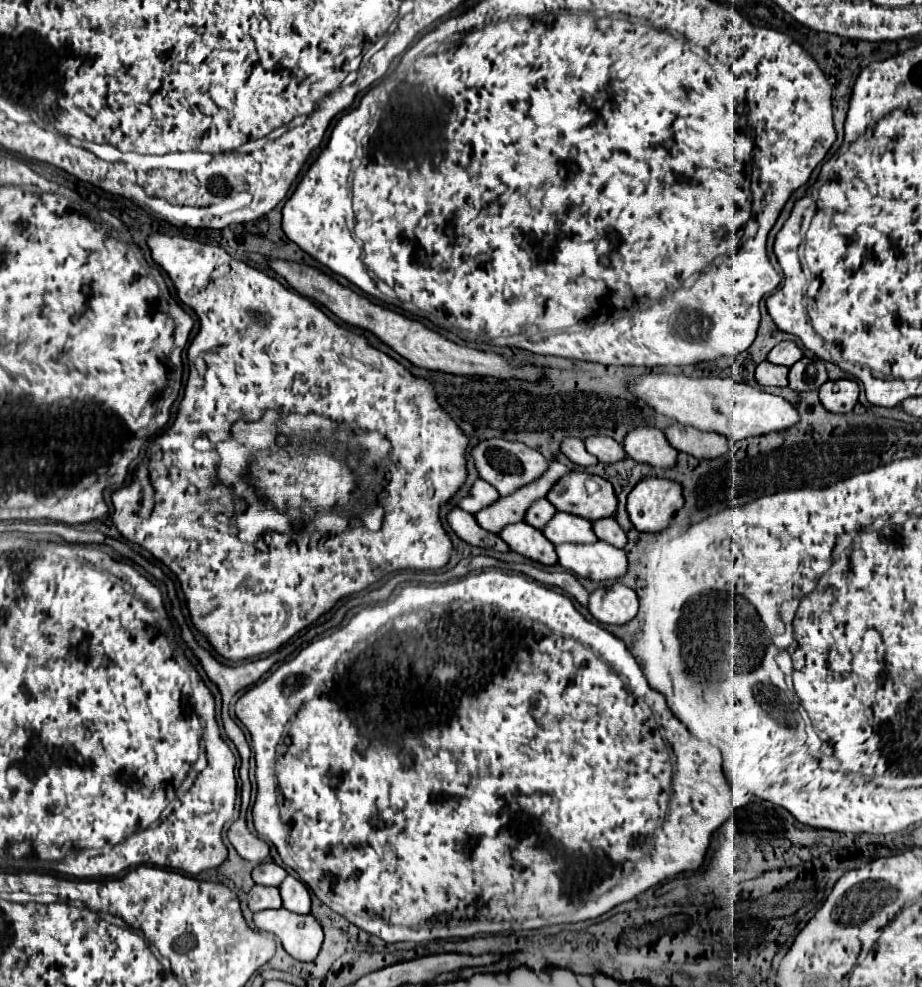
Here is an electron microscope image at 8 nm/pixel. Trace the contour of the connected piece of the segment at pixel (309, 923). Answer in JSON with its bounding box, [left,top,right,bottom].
[253,908,323,962]

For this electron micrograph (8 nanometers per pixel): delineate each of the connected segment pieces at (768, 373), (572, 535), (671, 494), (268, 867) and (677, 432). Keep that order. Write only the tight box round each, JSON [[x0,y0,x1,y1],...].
[[755,360,787,386],[543,512,595,542],[627,476,683,532],[253,862,287,886],[665,424,729,458]]

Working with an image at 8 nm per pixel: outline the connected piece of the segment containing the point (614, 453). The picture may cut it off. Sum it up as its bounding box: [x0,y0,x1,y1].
[583,436,625,462]

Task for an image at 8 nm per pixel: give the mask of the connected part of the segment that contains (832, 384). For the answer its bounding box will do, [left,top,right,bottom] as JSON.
[819,380,859,414]

